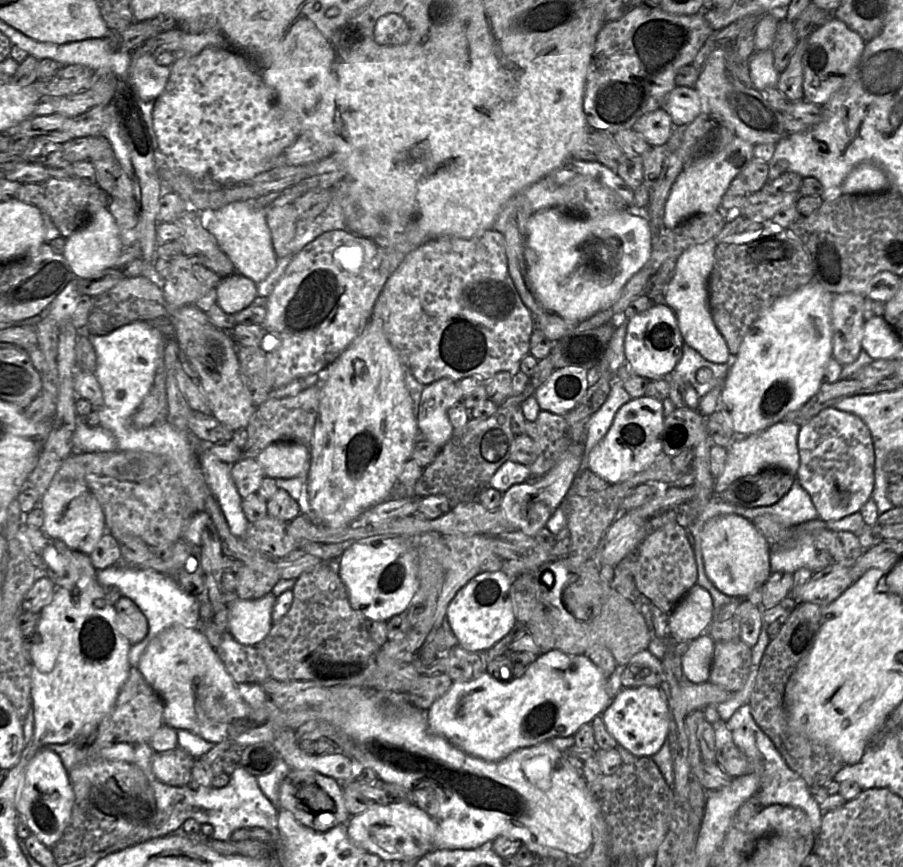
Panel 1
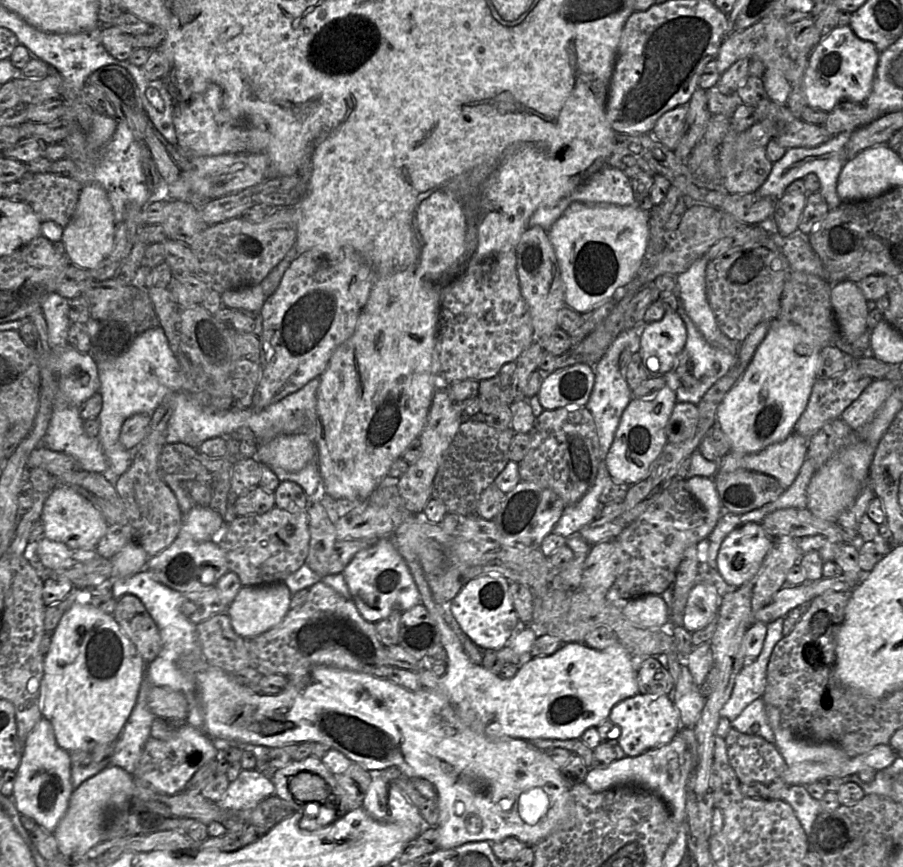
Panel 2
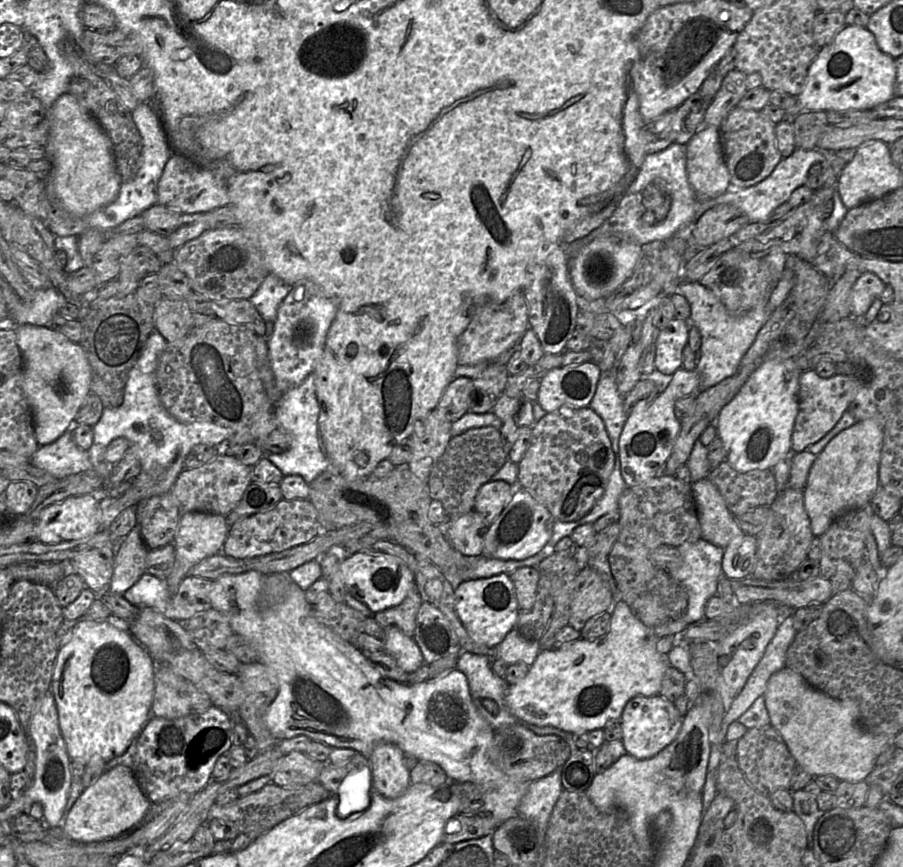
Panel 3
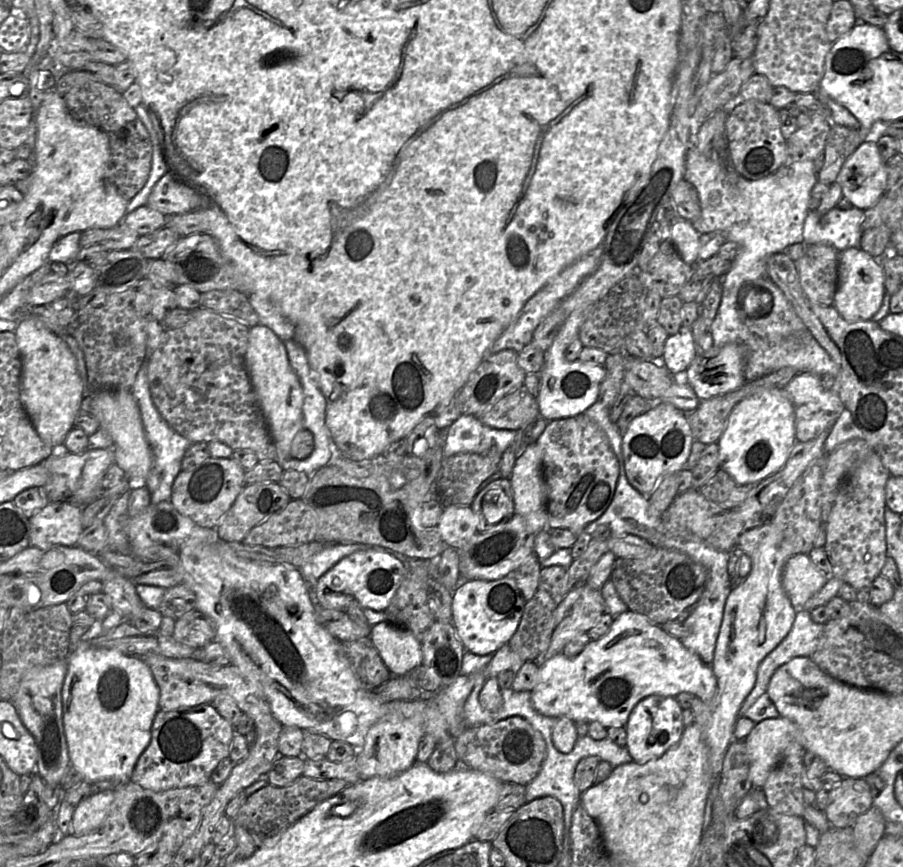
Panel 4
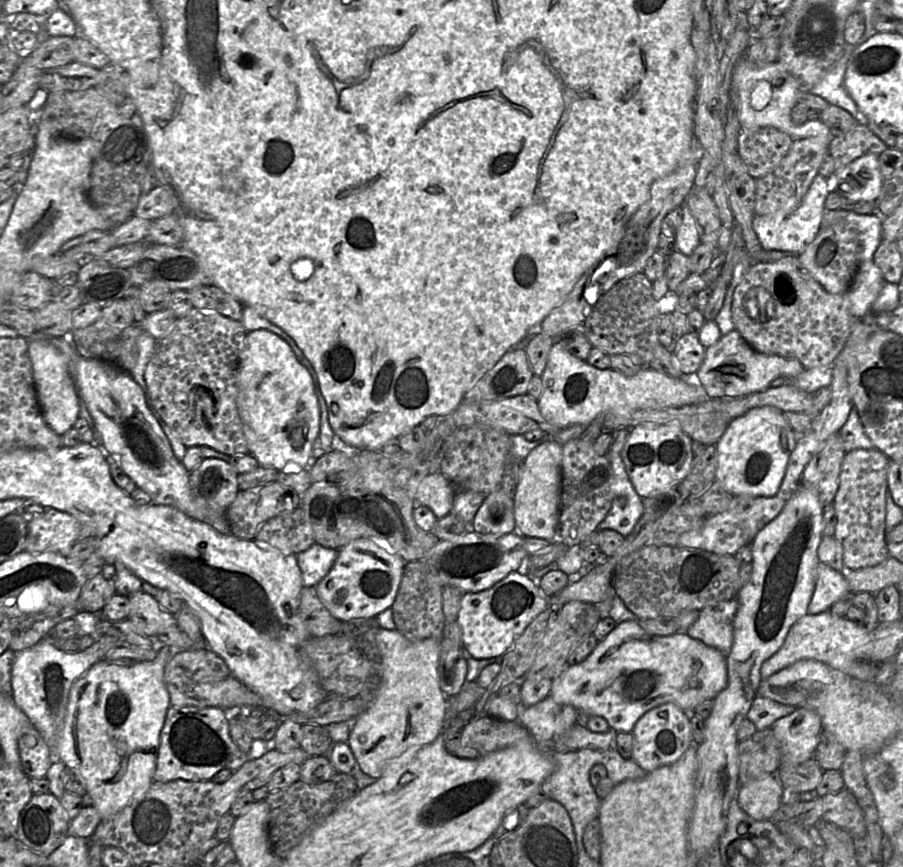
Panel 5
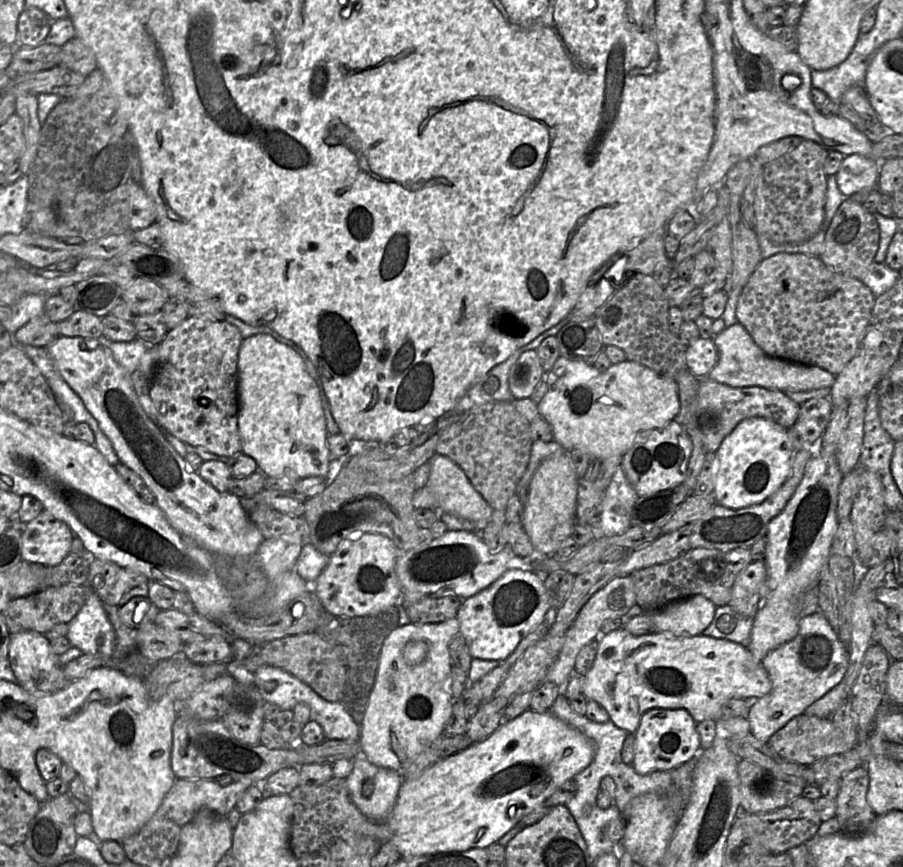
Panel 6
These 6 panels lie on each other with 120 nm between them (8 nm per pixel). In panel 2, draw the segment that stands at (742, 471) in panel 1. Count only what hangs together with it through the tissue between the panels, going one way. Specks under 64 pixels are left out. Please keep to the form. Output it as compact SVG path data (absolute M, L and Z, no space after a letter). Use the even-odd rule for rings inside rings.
M793 431L786 439L765 449L748 454L730 451L718 461L718 471L731 472L739 468L774 477L786 490L797 477L807 457L807 439Z

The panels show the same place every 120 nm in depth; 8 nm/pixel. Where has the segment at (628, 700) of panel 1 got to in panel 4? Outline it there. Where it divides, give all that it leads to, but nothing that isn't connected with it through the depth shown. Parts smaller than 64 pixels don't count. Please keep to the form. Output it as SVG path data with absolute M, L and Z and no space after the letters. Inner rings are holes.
M648 696L637 703L631 711L625 725L627 743L625 748L630 753L633 762L645 764L657 759L678 743L684 732L683 708L675 697Z

